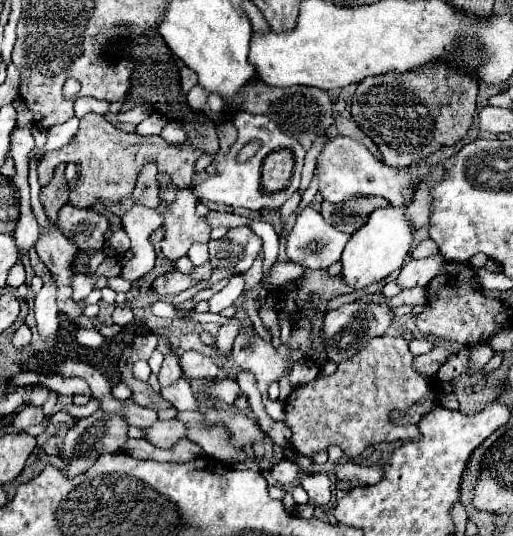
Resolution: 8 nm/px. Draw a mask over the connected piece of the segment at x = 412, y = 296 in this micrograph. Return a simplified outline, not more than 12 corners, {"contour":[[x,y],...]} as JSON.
{"contour":[[426,287],[406,289],[386,297],[384,305],[424,305]]}

